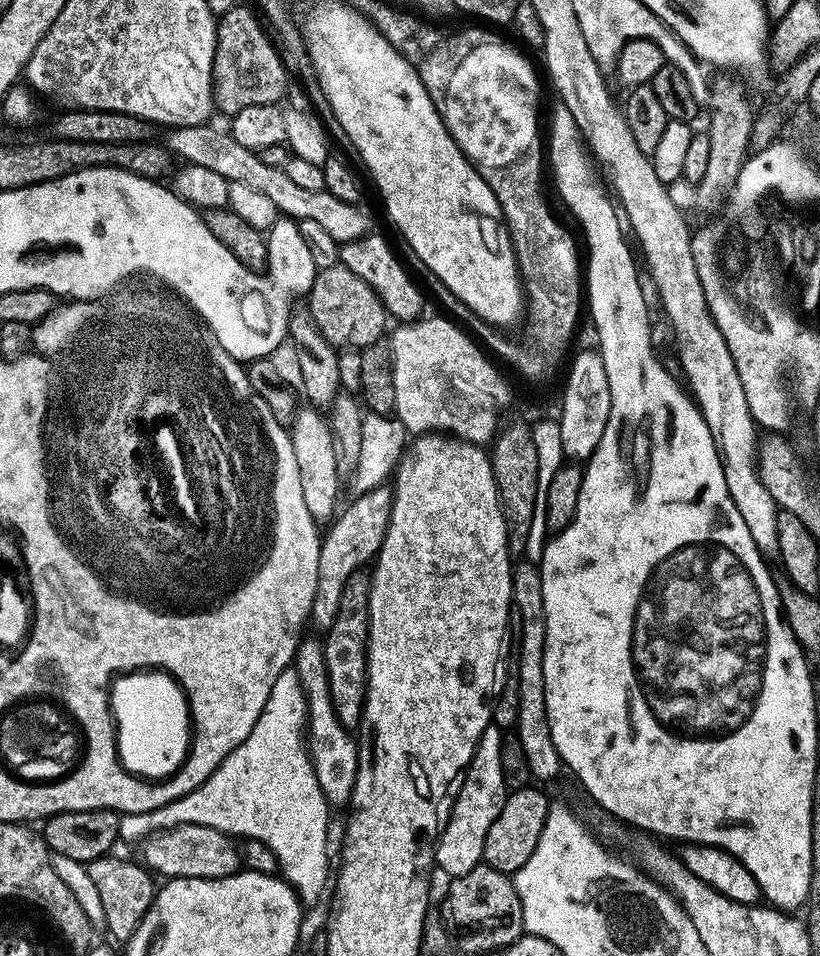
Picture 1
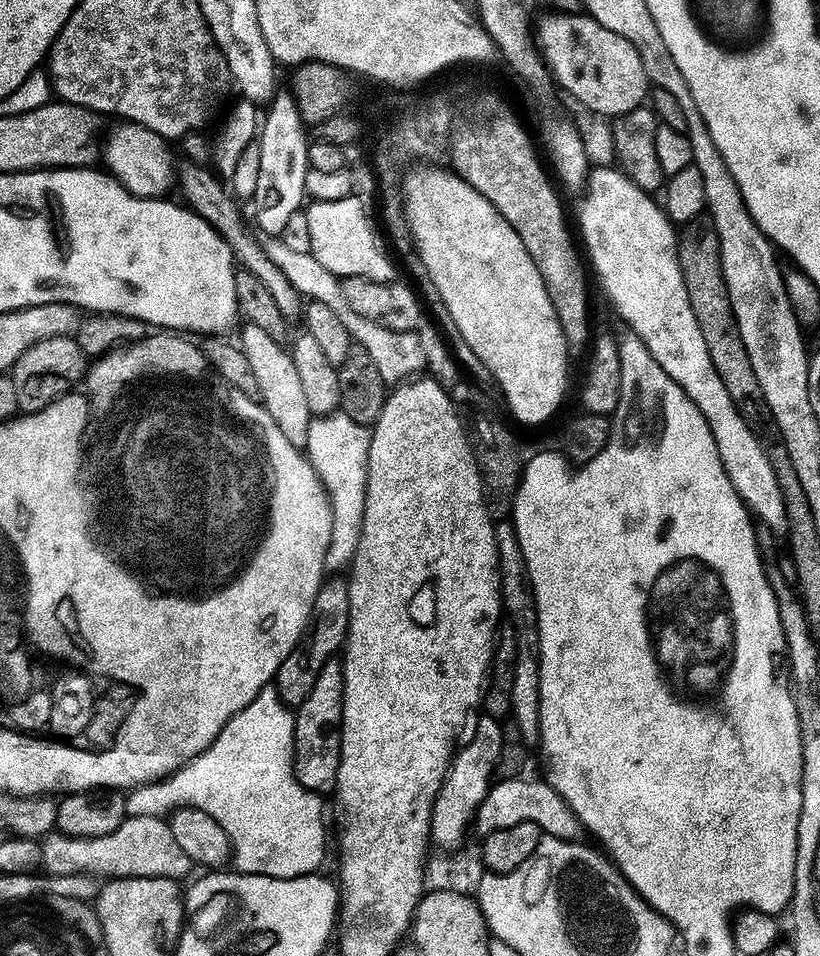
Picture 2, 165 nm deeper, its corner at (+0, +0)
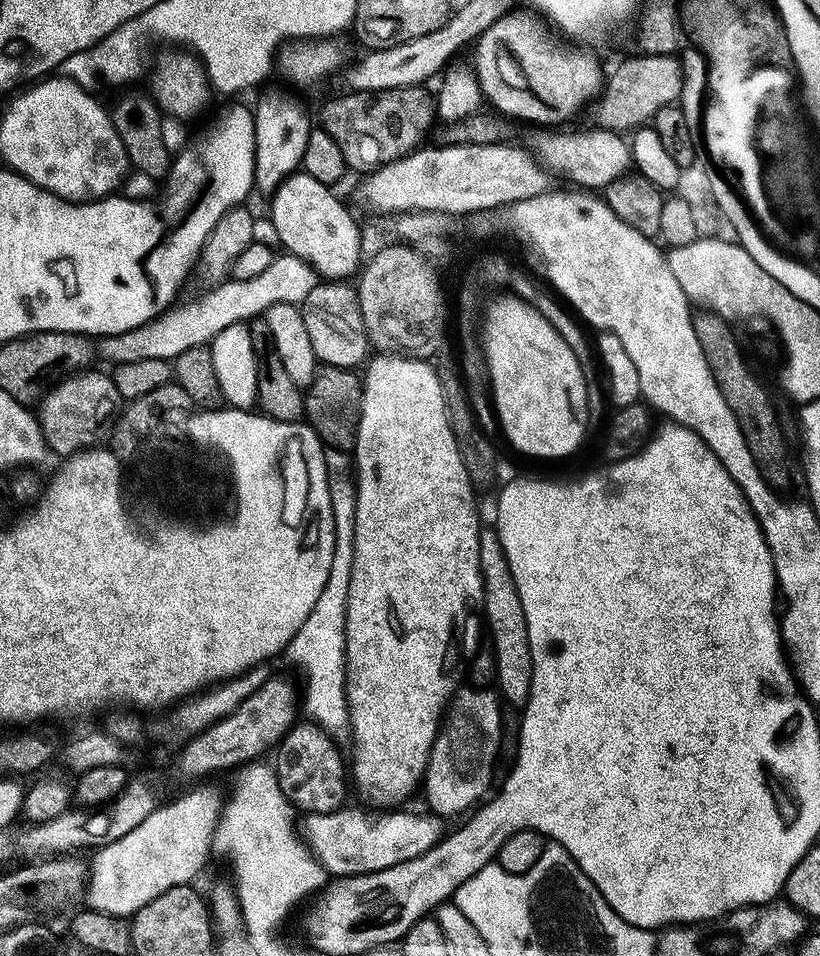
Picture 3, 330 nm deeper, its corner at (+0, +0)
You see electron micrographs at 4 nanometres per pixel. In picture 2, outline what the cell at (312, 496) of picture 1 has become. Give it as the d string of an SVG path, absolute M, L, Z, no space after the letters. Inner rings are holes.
M245 323L243 327L238 347L244 352L246 362L250 364L251 383L256 383L256 388L260 391L259 403L270 414L270 418L274 418L278 430L286 434L287 440L295 448L303 449L308 443L308 427L313 414L308 408L305 395L302 394L302 382L298 382L298 370L294 370L292 357L279 341L270 338L258 326Z

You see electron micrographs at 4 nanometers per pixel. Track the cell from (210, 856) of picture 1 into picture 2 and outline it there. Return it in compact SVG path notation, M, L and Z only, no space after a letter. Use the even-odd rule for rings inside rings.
M129 816L114 834L102 834L102 838L74 838L53 830L43 837L40 858L43 869L52 876L161 876L179 881L194 868L191 858L174 840L169 821L159 816Z

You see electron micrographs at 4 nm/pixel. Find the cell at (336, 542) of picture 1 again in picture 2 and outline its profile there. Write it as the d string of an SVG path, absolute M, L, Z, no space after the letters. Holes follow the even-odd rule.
M328 578L321 583L318 594L312 603L312 612L308 615L306 626L290 654L280 663L274 677L276 693L289 706L295 706L310 694L314 682L318 678L318 670L326 666L326 662L333 659L344 647L344 637L348 634L348 615L350 602L348 601L348 585L343 579Z

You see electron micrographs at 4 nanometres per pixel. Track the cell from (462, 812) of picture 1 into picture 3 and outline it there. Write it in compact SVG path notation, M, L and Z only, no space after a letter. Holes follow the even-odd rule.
M484 686L467 687L455 689L434 738L428 769L422 781L422 793L432 807L429 809L445 818L456 816L459 812L467 813L485 799L484 791L492 784L496 751L499 753L502 748L502 704L497 693Z

